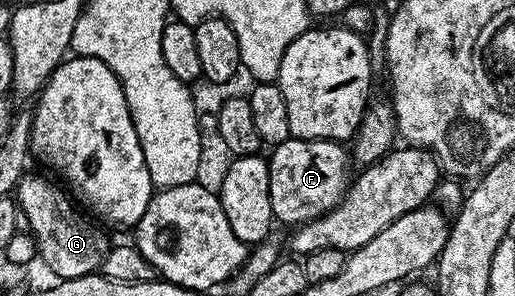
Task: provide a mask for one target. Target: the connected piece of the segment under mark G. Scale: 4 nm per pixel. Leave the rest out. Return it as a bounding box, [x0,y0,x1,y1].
[16,174,112,280]

